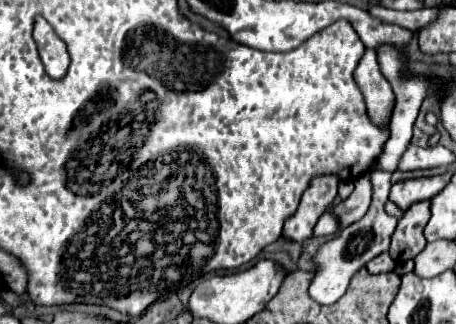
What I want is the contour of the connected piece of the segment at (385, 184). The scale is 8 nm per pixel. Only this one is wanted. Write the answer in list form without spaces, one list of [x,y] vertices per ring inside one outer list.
[[[372,170],[370,172],[370,182],[372,182],[372,202],[368,212],[354,224],[342,228],[336,238],[324,242],[318,252],[312,258],[314,264],[314,278],[310,282],[310,290],[308,294],[320,302],[320,304],[334,304],[348,288],[352,276],[366,266],[372,258],[376,258],[378,254],[388,250],[390,244],[390,236],[398,224],[398,220],[394,216],[388,216],[384,212],[384,202],[388,200],[388,192],[390,192],[390,172],[386,170]]]

